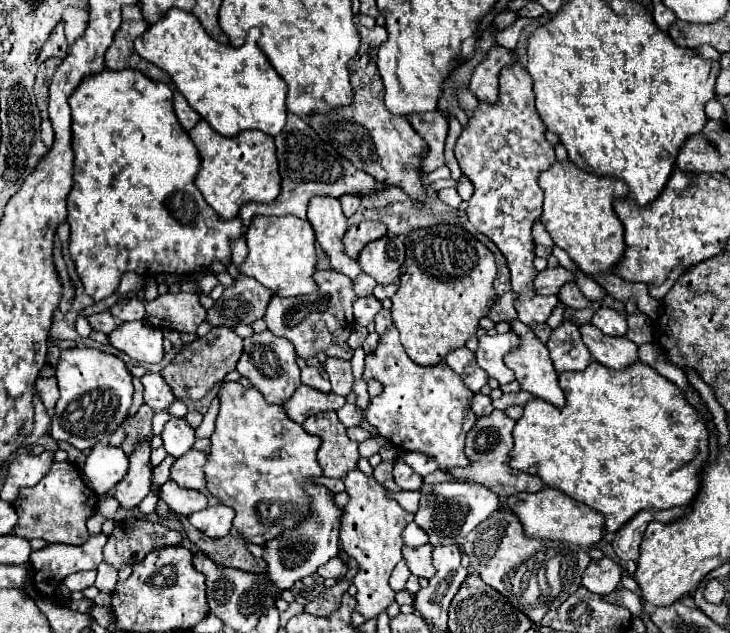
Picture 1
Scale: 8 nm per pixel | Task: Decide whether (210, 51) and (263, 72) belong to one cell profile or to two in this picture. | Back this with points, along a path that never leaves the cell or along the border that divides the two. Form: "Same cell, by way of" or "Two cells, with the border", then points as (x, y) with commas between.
Same cell, by way of (213, 73), (229, 82), (240, 79)

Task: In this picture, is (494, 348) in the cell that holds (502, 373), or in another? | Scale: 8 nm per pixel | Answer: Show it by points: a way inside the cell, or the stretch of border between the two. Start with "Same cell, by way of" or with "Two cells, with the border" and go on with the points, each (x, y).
Same cell, by way of (496, 361)

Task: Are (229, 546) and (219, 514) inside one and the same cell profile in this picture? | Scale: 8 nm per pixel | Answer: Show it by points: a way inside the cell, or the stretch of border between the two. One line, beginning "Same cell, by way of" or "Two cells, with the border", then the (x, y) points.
Two cells, with the border (187, 516), (189, 523), (195, 529), (202, 531), (211, 539), (222, 539), (230, 534)

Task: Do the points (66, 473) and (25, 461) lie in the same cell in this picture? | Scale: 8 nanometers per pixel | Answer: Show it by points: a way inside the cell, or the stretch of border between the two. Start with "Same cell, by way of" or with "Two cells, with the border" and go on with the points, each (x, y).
Two cells, with the border (13, 504), (17, 500), (20, 490), (37, 485), (51, 470), (51, 465), (54, 462)

